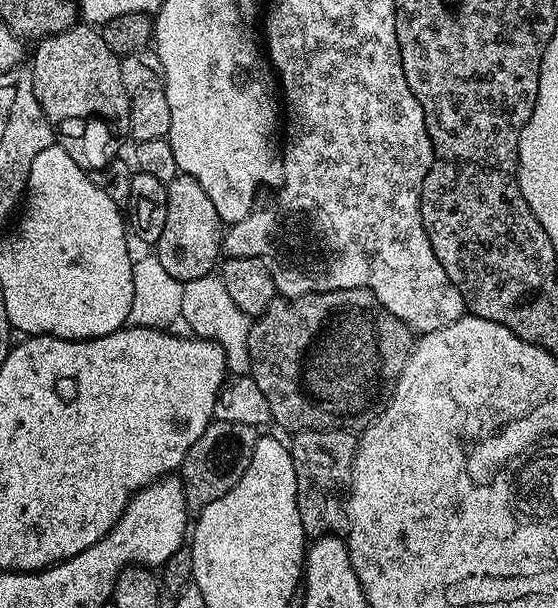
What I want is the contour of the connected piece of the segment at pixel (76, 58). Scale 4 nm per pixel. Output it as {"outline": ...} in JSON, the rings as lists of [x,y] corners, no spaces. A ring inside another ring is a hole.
{"outline":[[[76,24],[65,32],[38,39],[35,50],[35,67],[30,67],[31,79],[37,100],[49,120],[57,145],[65,148],[82,170],[98,172],[120,153],[123,138],[129,135],[129,104],[131,95],[121,84],[120,57],[105,44],[100,31],[91,24]]]}

